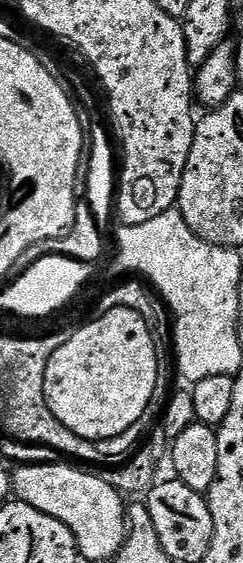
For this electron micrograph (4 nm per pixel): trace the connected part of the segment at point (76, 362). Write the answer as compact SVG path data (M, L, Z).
M131 308L107 311L97 315L74 334L58 350L53 351L45 365L46 403L54 418L82 439L98 443L124 438L126 431L139 423L151 403L157 379L157 349L153 341L154 330Z

